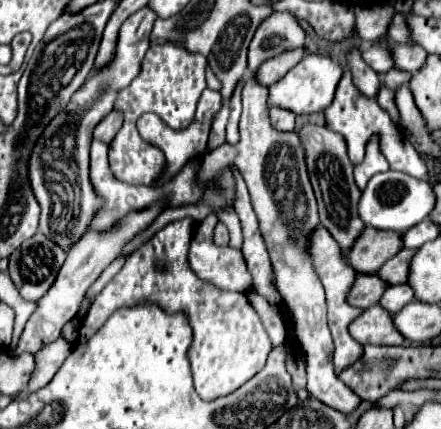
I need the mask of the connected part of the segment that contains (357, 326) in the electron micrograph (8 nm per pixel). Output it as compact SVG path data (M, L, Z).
M376 305L364 311L350 327L350 335L362 345L404 345L404 335L394 327L392 313Z

